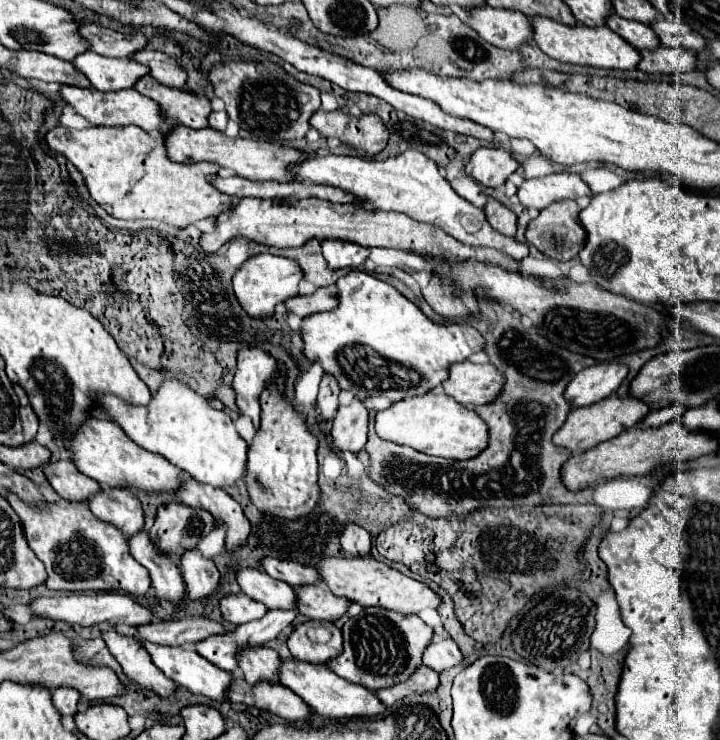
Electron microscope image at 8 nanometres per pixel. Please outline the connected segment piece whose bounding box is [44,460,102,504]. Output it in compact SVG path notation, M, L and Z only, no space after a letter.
M58 460L54 464L48 464L44 466L44 474L48 476L52 488L64 498L64 500L70 500L70 502L80 502L80 504L86 504L90 496L102 492L102 486L84 476L76 464L72 464L72 460Z

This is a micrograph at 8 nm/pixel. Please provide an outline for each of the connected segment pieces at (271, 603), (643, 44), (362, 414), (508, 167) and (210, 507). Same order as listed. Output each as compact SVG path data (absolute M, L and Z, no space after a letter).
M242 568L238 570L238 584L252 600L262 602L270 610L296 610L296 590L262 570Z
M610 16L606 20L606 26L620 34L628 44L632 44L634 48L642 50L642 48L648 48L648 50L656 50L660 48L660 40L656 38L652 26L648 24L640 24L640 22L630 22L630 20L624 20L620 16Z
M354 398L352 404L340 406L332 420L332 444L340 452L360 452L366 446L368 432L368 410Z
M478 148L466 164L466 174L488 188L500 188L518 168L514 156L502 148Z
M188 480L188 488L180 492L180 500L190 508L200 508L212 514L216 524L226 526L226 550L234 552L248 542L250 522L242 512L242 506L220 488Z

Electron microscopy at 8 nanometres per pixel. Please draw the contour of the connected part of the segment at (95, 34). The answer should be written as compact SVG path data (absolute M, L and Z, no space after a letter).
M98 23L88 24L87 29L82 26L79 31L88 42L88 50L100 56L124 58L124 56L132 56L132 52L146 46L146 38L140 32L118 34Z

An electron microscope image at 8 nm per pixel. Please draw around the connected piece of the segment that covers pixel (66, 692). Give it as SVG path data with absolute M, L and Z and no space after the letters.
M58 688L58 690L52 692L52 704L56 706L56 710L58 710L62 716L72 716L72 714L76 714L78 702L80 702L80 694L78 694L76 690Z

